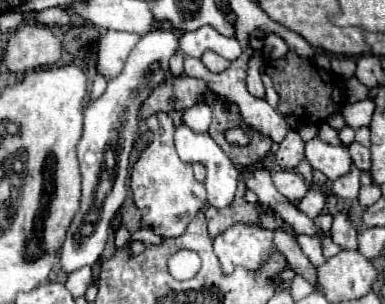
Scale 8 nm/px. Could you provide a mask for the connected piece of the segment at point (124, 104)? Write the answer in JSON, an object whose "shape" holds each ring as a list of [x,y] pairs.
{"shape":[[[154,30],[138,40],[124,70],[108,82],[106,92],[84,110],[84,134],[78,142],[78,162],[82,174],[80,212],[74,216],[64,246],[60,250],[60,270],[70,274],[82,266],[92,266],[106,244],[110,220],[126,198],[126,176],[130,150],[136,140],[140,116],[138,108],[148,94],[164,80],[168,60],[178,52],[178,34]]]}

